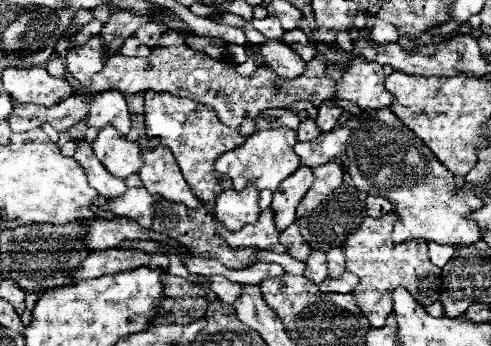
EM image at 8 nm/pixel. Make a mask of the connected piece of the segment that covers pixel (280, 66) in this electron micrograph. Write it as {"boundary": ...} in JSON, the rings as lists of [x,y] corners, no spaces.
{"boundary":[[[269,40],[259,44],[259,52],[267,66],[271,66],[281,78],[295,78],[303,72],[305,62],[301,56],[281,40]]]}

